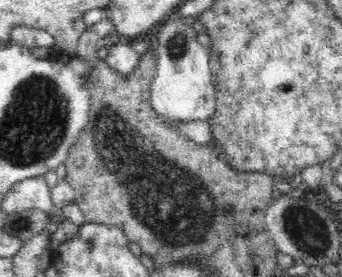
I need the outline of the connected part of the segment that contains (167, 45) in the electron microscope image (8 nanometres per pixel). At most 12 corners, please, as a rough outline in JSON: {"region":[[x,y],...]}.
{"region":[[190,21],[155,34],[151,106],[168,121],[214,114],[210,50]]}

